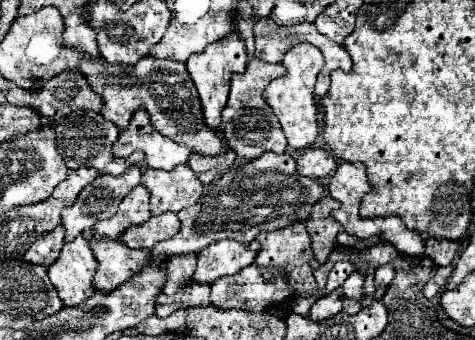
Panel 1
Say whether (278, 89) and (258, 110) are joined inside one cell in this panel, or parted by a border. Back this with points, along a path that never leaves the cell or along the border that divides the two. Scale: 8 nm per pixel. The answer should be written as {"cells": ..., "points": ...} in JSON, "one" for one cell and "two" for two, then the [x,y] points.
{"cells":"two","points":[[281,64],[285,67],[286,74],[268,83],[263,98],[278,118],[282,131],[286,136],[287,145]]}

